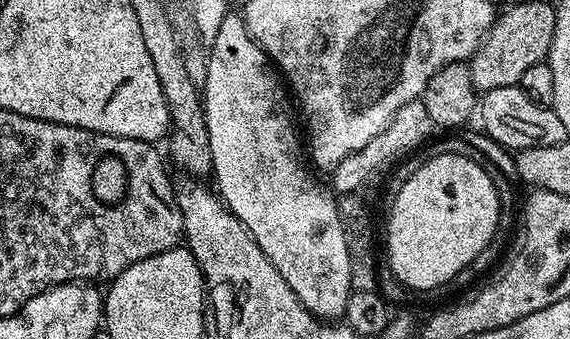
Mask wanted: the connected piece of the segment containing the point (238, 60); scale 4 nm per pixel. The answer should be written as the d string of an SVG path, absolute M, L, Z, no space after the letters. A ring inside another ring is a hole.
M223 16L211 45L212 50L206 53L208 74L202 86L202 100L219 196L248 228L258 247L262 247L266 259L274 263L278 275L286 279L290 291L314 318L343 318L348 297L353 292L344 225L337 209L337 198L312 178L313 170L306 161L304 166L303 159L296 154L300 141L302 145L302 133L296 130L292 109L284 98L285 82L268 54L252 41L250 35L246 35L243 16Z

